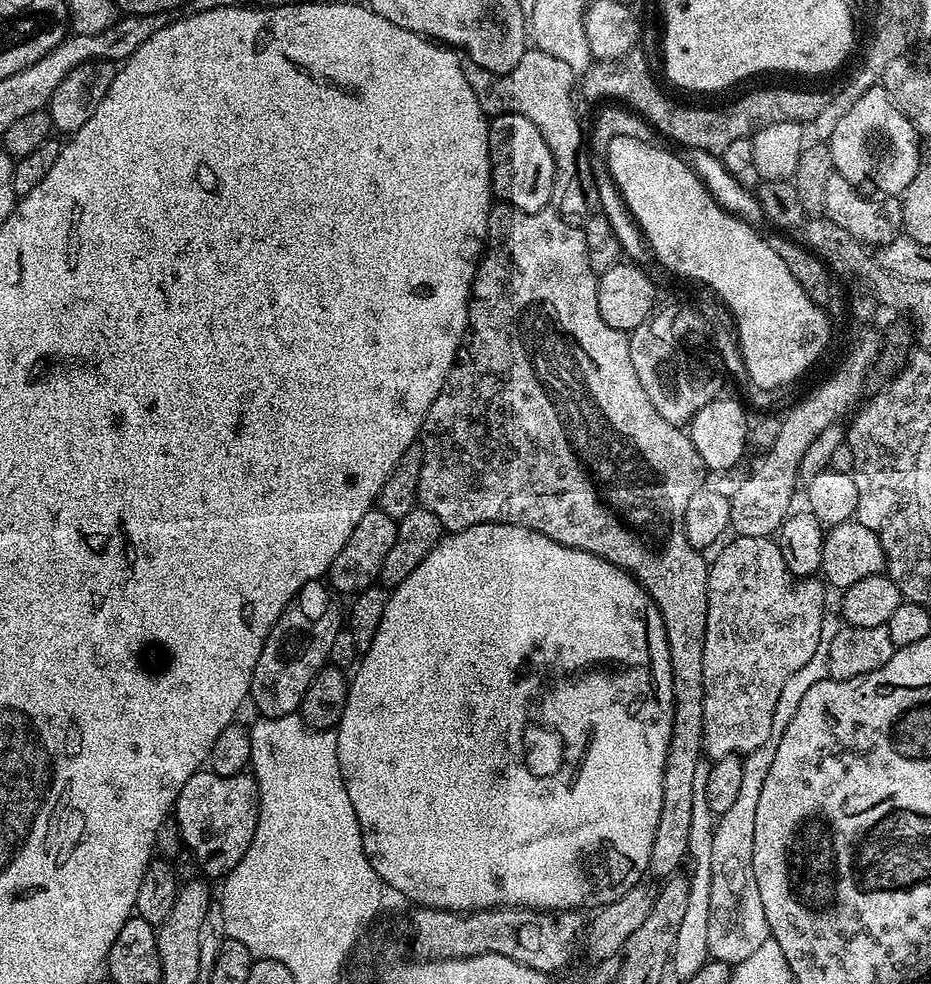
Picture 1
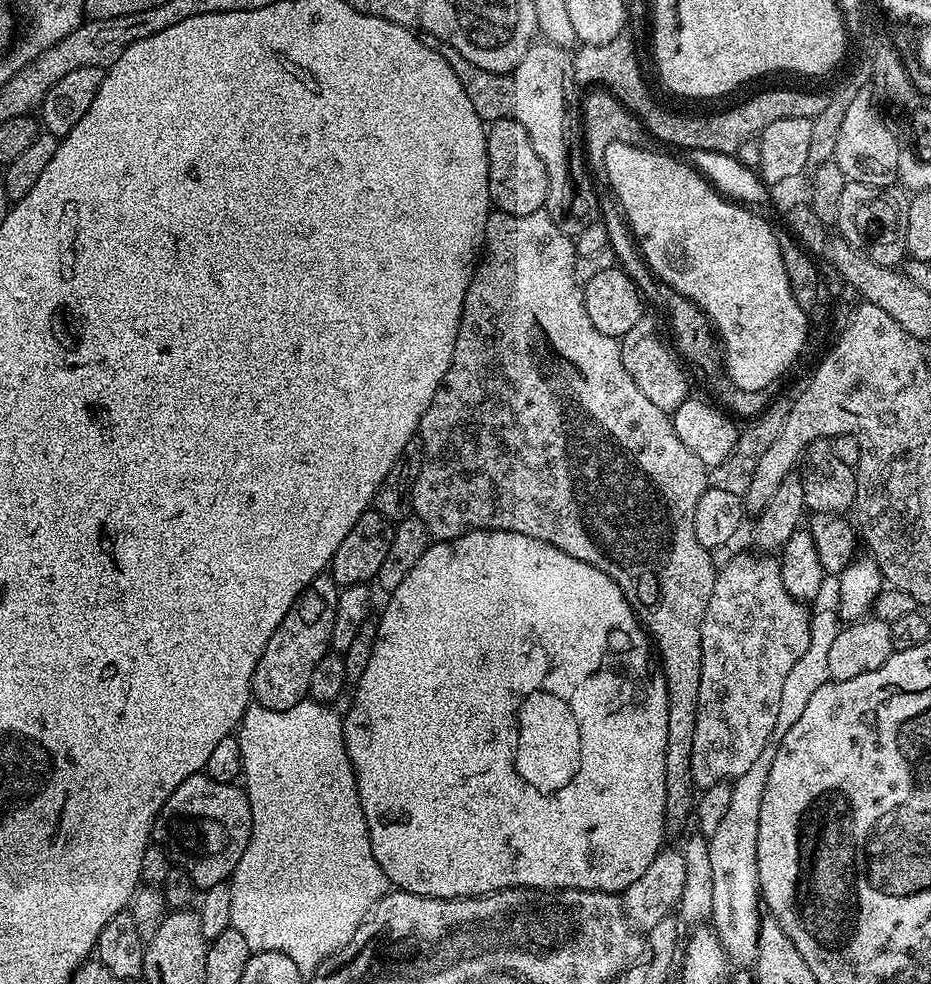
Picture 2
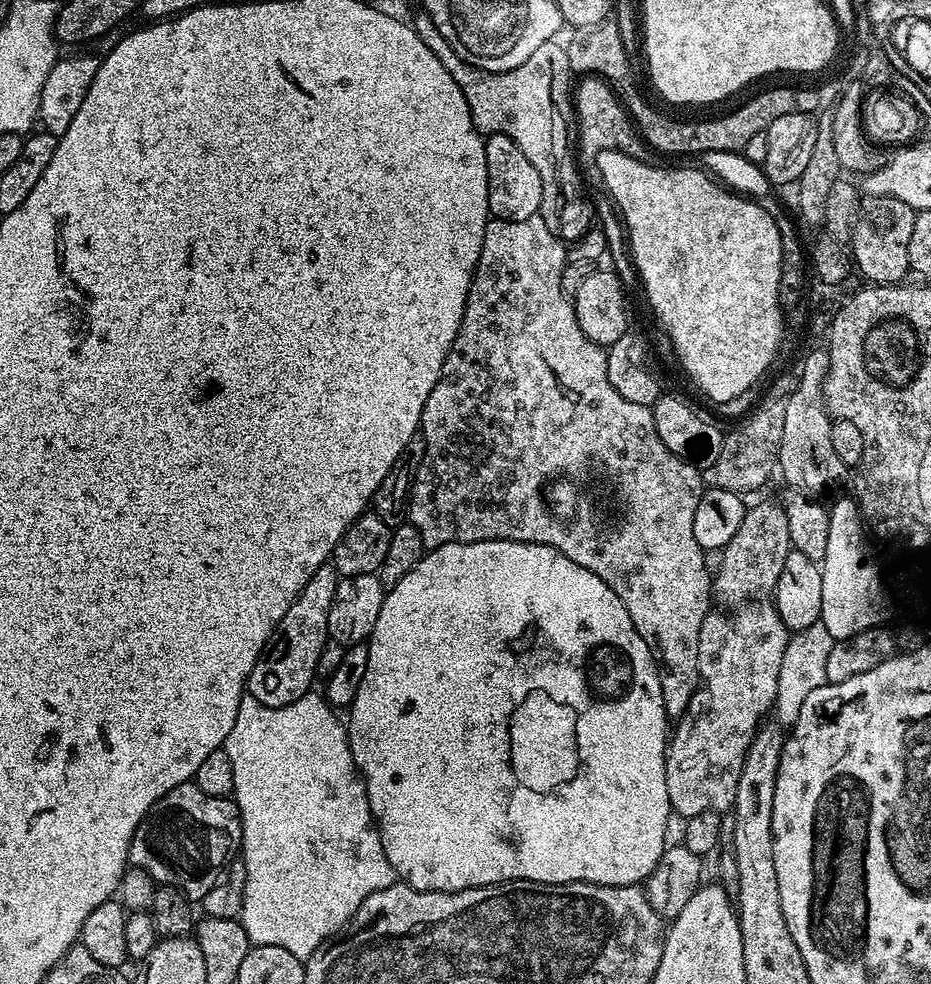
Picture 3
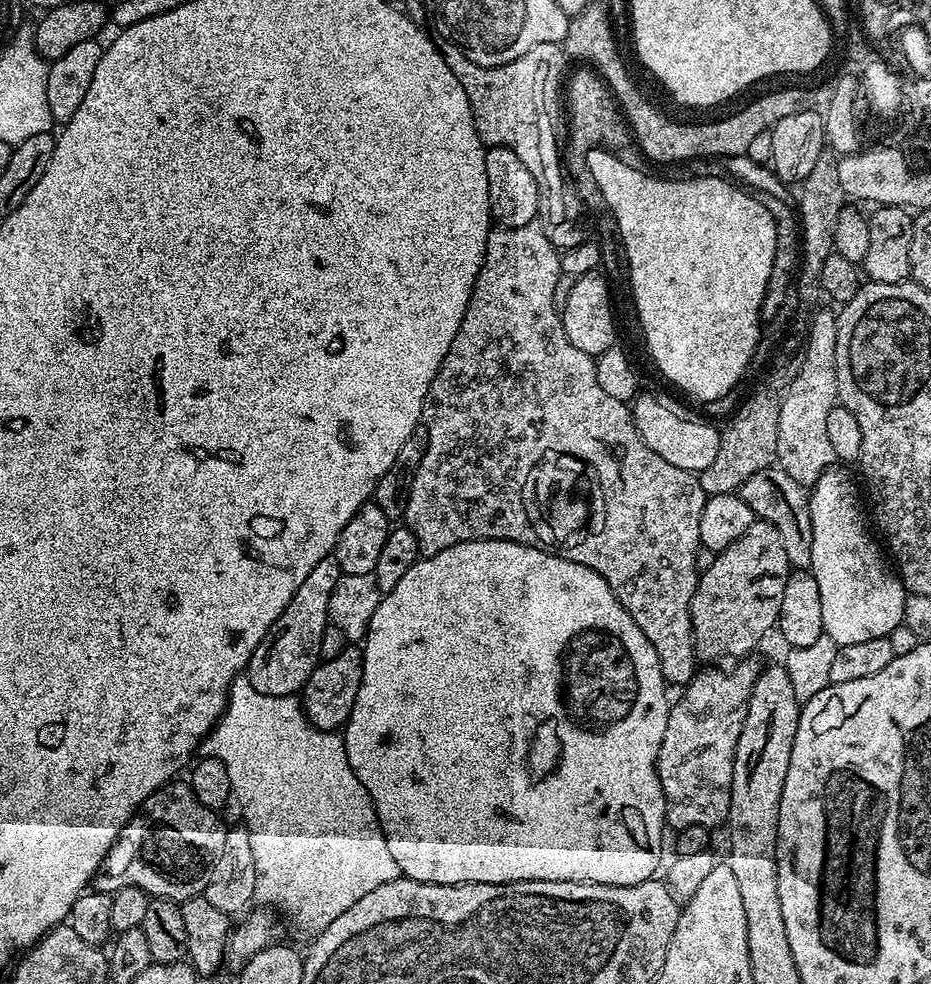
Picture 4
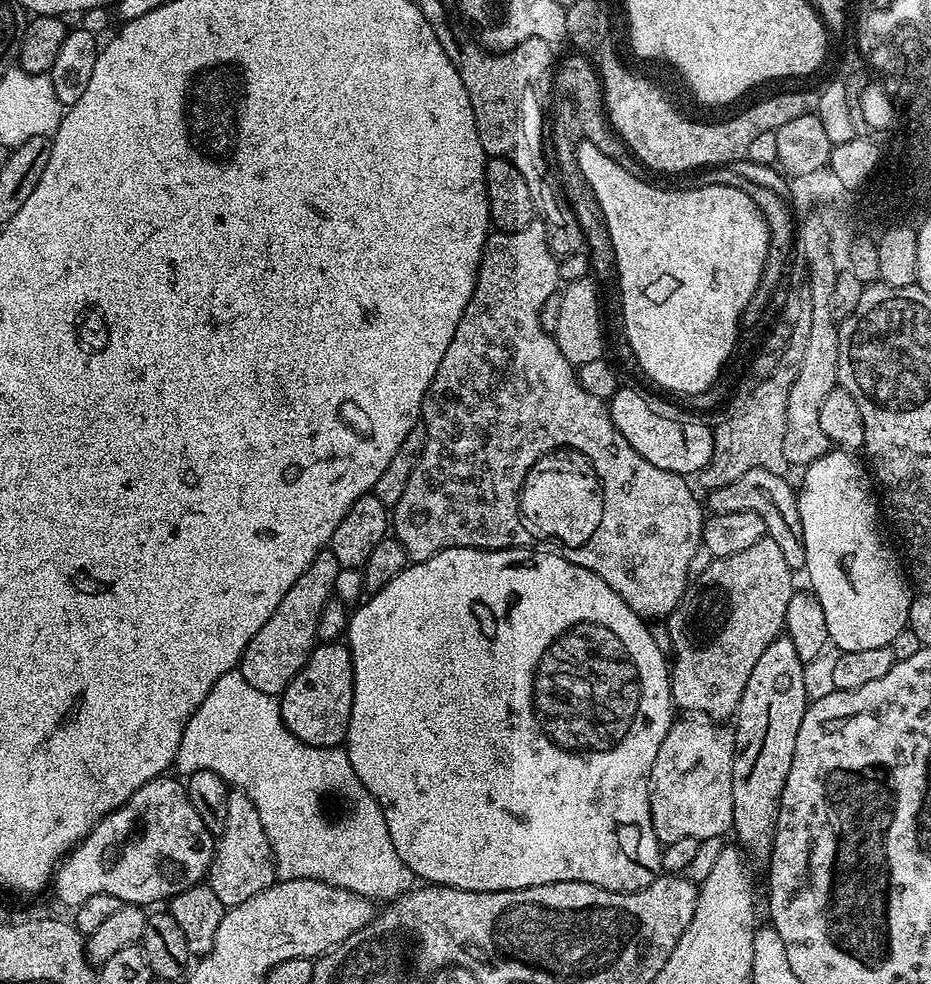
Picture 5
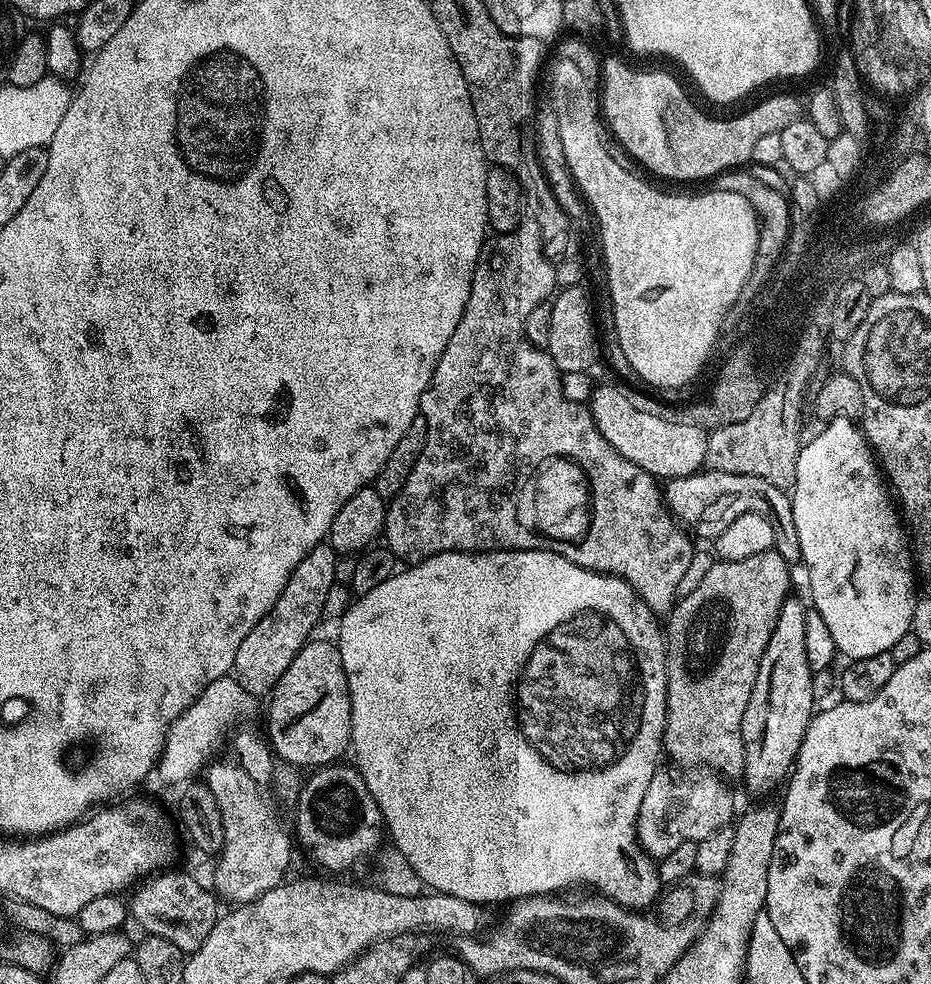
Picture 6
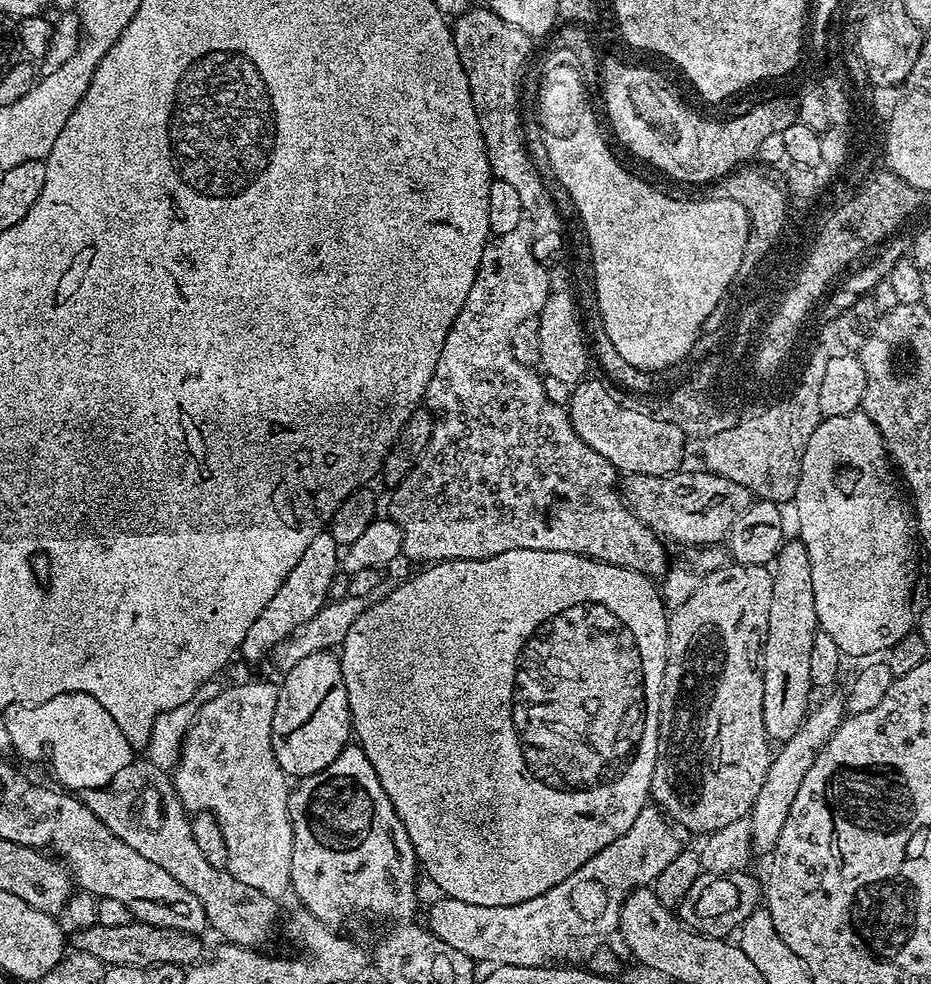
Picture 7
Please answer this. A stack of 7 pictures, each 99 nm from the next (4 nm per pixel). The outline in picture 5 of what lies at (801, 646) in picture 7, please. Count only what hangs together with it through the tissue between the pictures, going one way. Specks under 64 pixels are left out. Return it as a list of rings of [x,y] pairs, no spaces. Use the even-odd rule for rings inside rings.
[[[777,638],[774,642],[770,642],[762,658],[758,658],[758,666],[754,666],[750,682],[746,682],[746,690],[742,690],[740,704],[736,707],[734,717],[736,757],[732,771],[734,814],[731,831],[736,832],[735,843],[746,849],[747,859],[757,860],[760,866],[767,865],[772,856],[782,790],[786,786],[786,774],[790,774],[790,762],[794,762],[794,742],[798,742],[798,726],[802,726],[802,718],[810,703],[803,681],[804,665],[805,661],[798,658],[798,650],[794,650],[794,642],[786,638]]]

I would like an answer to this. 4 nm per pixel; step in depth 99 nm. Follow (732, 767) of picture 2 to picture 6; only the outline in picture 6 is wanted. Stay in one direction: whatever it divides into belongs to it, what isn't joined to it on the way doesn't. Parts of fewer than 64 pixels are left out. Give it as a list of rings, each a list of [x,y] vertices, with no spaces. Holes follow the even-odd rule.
[[[657,770],[642,794],[642,806],[636,819],[636,843],[653,858],[671,854],[682,842],[699,844],[702,838],[710,838],[718,830],[733,823],[732,796],[719,779],[704,780],[701,784],[675,784],[672,776]]]

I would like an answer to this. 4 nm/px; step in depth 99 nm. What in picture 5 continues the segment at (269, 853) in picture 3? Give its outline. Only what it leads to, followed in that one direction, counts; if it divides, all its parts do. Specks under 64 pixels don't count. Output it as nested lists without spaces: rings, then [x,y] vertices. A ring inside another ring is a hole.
[[[233,670],[222,674],[222,678],[218,678],[218,682],[214,682],[210,694],[206,694],[202,706],[198,706],[198,710],[194,710],[194,714],[188,719],[186,726],[182,730],[182,742],[178,742],[178,754],[176,755],[174,768],[175,771],[178,770],[181,774],[197,772],[198,770],[210,770],[214,774],[221,776],[233,789],[245,792],[248,795],[250,802],[254,802],[254,810],[258,810],[258,818],[262,818],[262,830],[266,830],[266,838],[272,847],[272,861],[276,864],[276,874],[279,879],[321,880],[330,886],[345,888],[359,896],[375,898],[377,901],[380,899],[380,902],[391,902],[396,897],[412,891],[414,887],[412,871],[402,862],[402,858],[398,858],[398,850],[394,850],[394,842],[390,842],[390,830],[386,830],[386,818],[382,814],[378,802],[366,790],[366,786],[362,786],[358,774],[354,774],[354,766],[350,766],[347,751],[340,746],[319,748],[300,741],[284,724],[280,713],[279,699],[270,694],[262,694],[262,690],[254,690],[254,686],[250,686],[250,682],[246,682],[246,678],[242,678],[240,671]],[[323,792],[337,792],[338,795],[352,800],[352,812],[346,813],[344,820],[327,820],[324,817],[323,810],[320,809],[320,795]]]

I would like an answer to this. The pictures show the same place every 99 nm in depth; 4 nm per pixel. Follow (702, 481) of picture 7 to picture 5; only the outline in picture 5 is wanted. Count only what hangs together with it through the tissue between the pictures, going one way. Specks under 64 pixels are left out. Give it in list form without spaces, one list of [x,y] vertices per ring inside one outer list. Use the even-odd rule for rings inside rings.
[[[750,470],[730,482],[730,486],[711,489],[707,493],[706,508],[712,514],[734,514],[738,510],[750,510],[758,514],[764,523],[764,531],[774,542],[778,542],[786,562],[793,570],[804,568],[806,562],[806,546],[802,538],[802,522],[798,514],[798,492],[787,484],[784,476],[774,474],[770,470]]]

